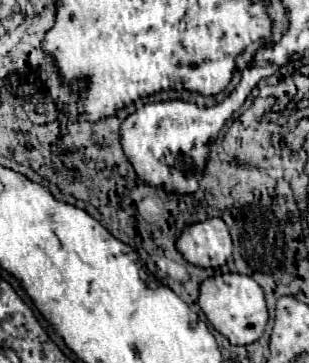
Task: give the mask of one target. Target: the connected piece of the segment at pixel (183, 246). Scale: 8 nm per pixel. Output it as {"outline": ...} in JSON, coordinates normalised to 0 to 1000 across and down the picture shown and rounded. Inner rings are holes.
{"outline":[[[702,598],[605,625],[573,664],[573,686],[618,730],[676,741],[735,725],[754,697],[754,664],[728,609]]]}

